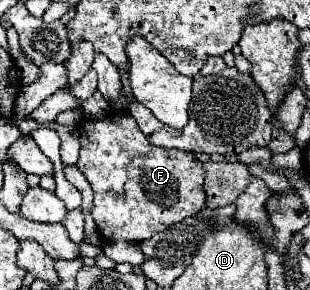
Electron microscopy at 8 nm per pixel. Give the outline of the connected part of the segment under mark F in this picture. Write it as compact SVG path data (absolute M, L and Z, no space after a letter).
M120 110L108 112L104 118L82 118L78 122L80 134L80 158L76 168L84 174L94 190L94 206L92 216L104 240L128 240L128 242L142 242L152 238L156 232L166 230L168 226L182 222L188 216L194 216L204 206L204 168L202 162L186 150L176 148L160 148L148 142L148 138L138 128L136 120Z

